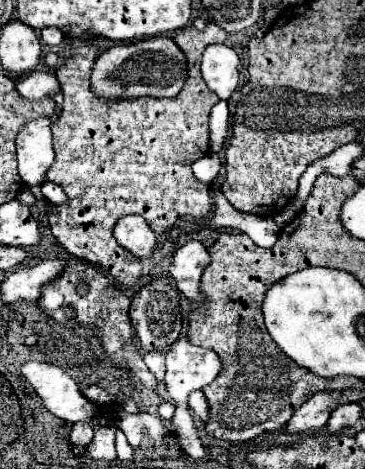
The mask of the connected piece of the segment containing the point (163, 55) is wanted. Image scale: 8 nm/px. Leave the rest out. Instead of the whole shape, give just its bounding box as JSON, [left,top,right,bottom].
[92,37,188,99]

